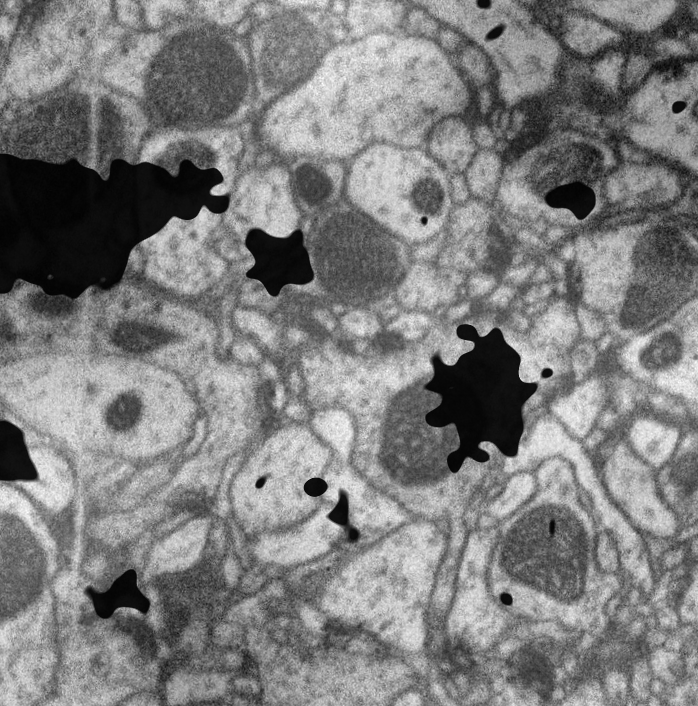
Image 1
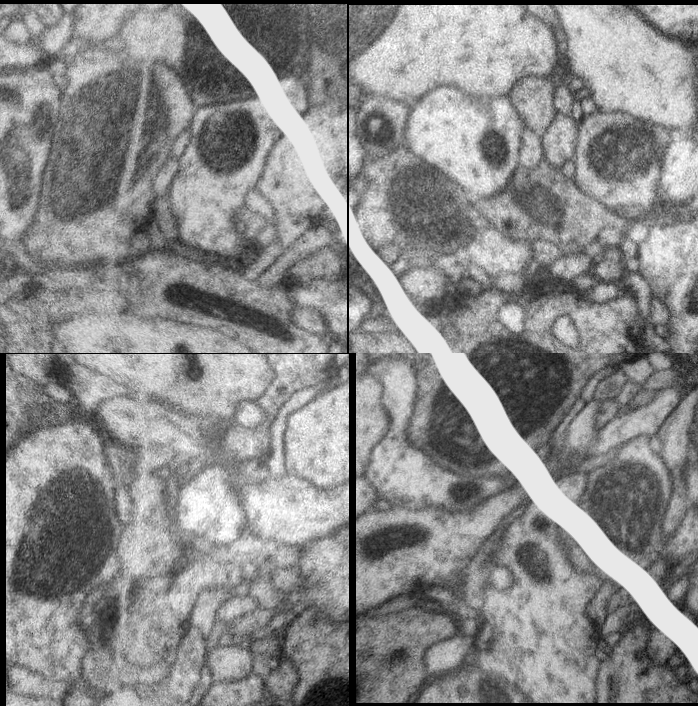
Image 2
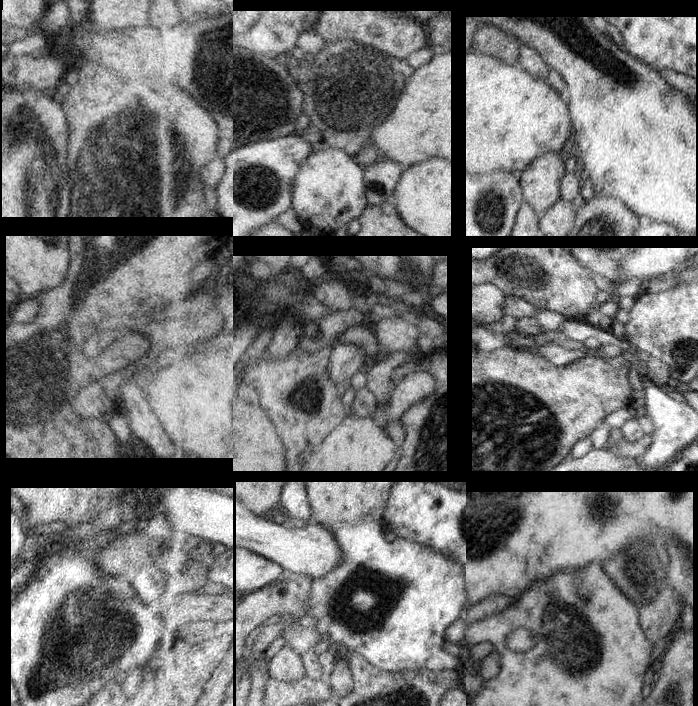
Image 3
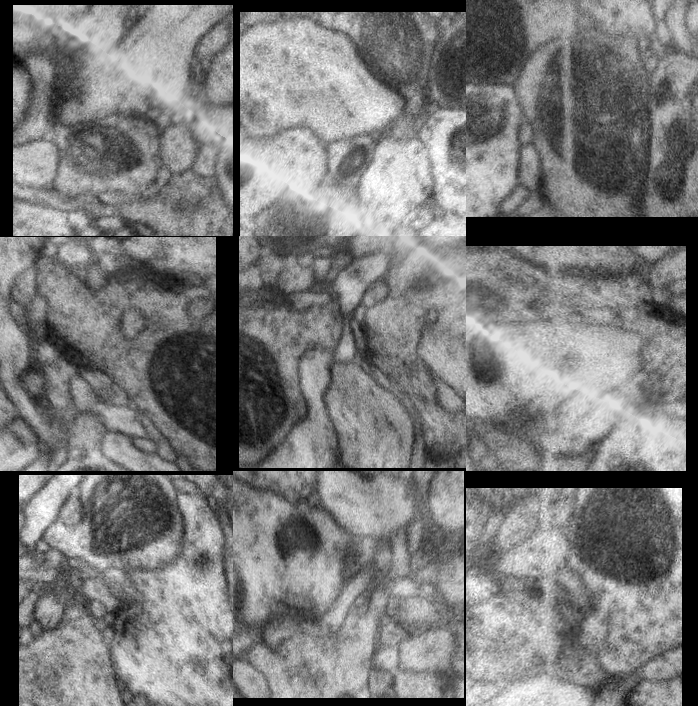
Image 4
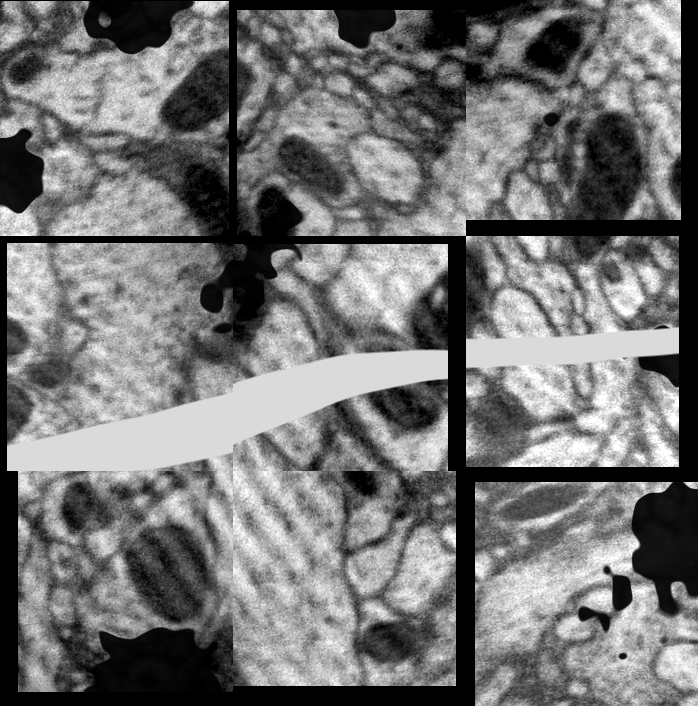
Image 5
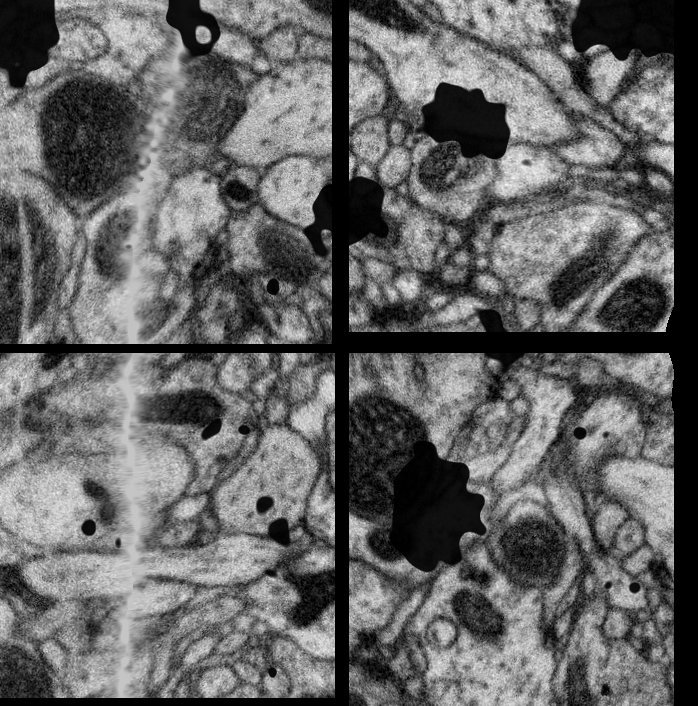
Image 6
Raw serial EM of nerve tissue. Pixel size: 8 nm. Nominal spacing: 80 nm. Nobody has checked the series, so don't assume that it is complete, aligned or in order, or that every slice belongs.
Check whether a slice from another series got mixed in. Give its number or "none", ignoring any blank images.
5

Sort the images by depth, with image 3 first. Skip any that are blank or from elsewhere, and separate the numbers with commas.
3, 6, 2, 4, 1

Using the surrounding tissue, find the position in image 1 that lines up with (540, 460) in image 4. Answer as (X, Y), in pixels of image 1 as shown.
(88, 510)

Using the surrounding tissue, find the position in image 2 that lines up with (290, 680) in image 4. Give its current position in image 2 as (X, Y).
(410, 648)

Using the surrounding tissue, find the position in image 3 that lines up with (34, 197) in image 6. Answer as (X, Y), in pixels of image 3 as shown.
(177, 105)

